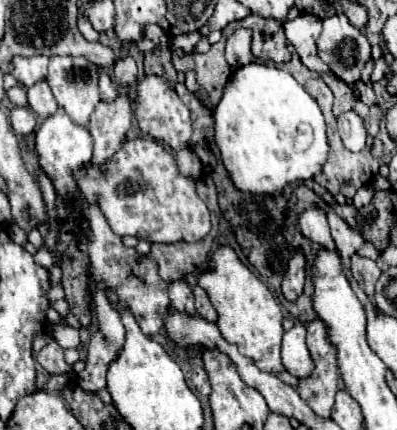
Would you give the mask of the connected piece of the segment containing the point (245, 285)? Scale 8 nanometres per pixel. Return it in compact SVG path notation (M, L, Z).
M228 246L218 248L210 258L210 272L202 272L198 284L208 292L212 306L218 312L218 330L228 344L238 346L242 356L248 356L264 372L278 376L284 372L280 360L280 342L284 336L284 314L274 298L274 294L240 262L236 252Z

